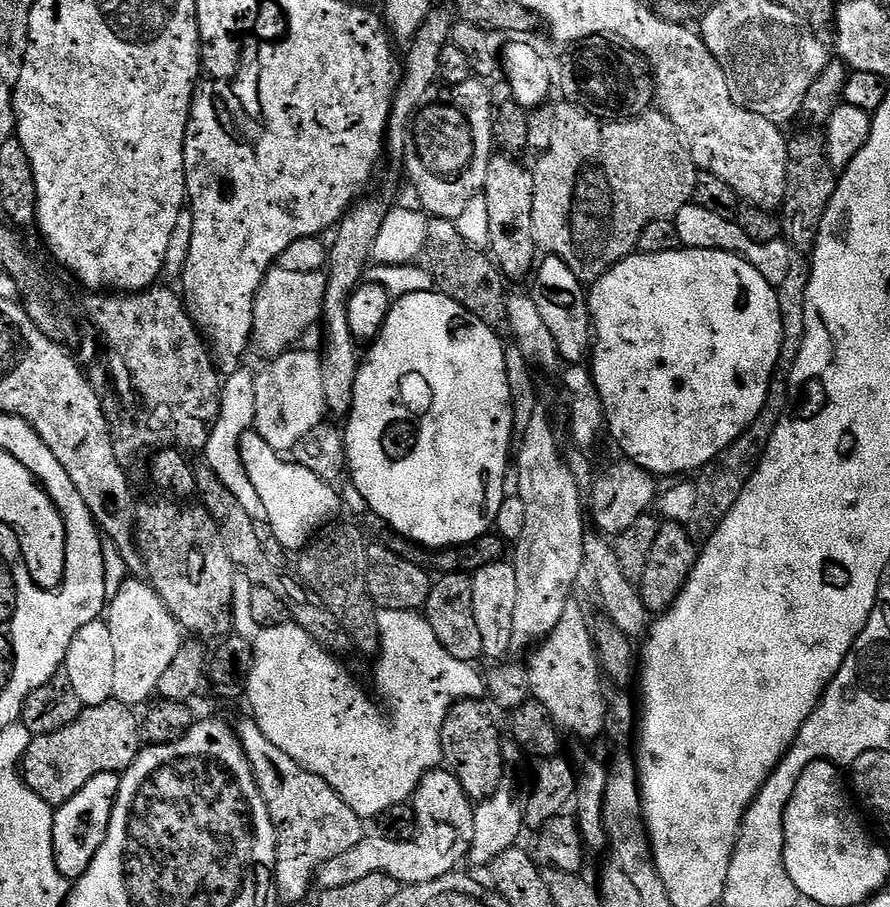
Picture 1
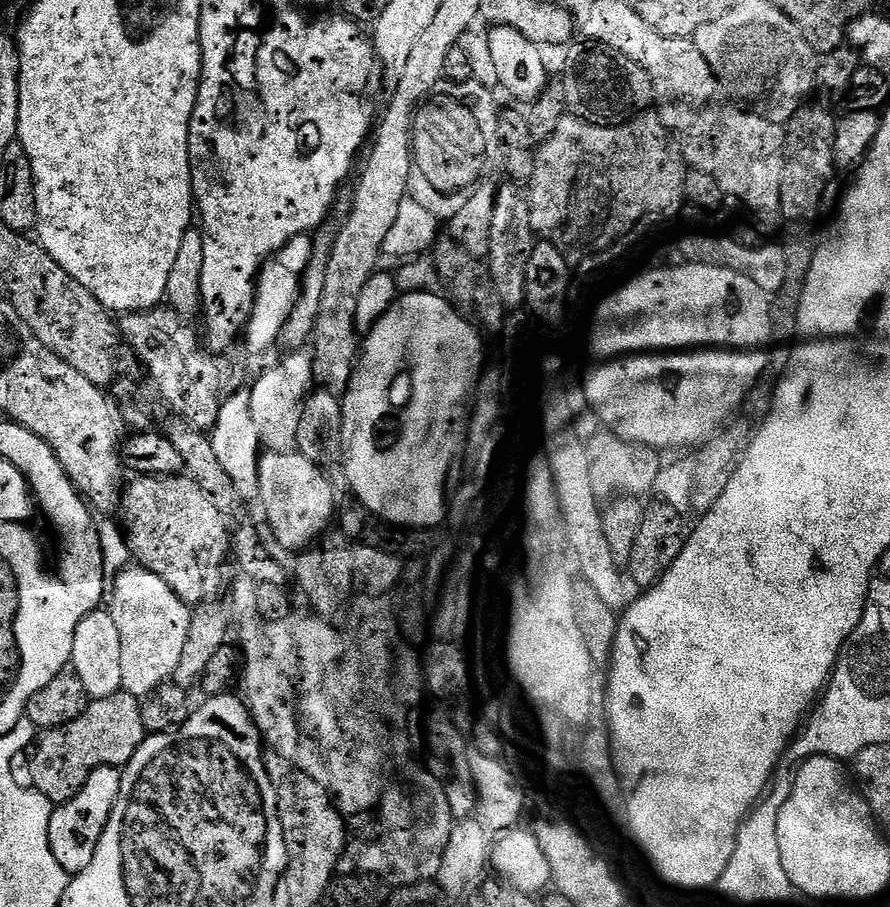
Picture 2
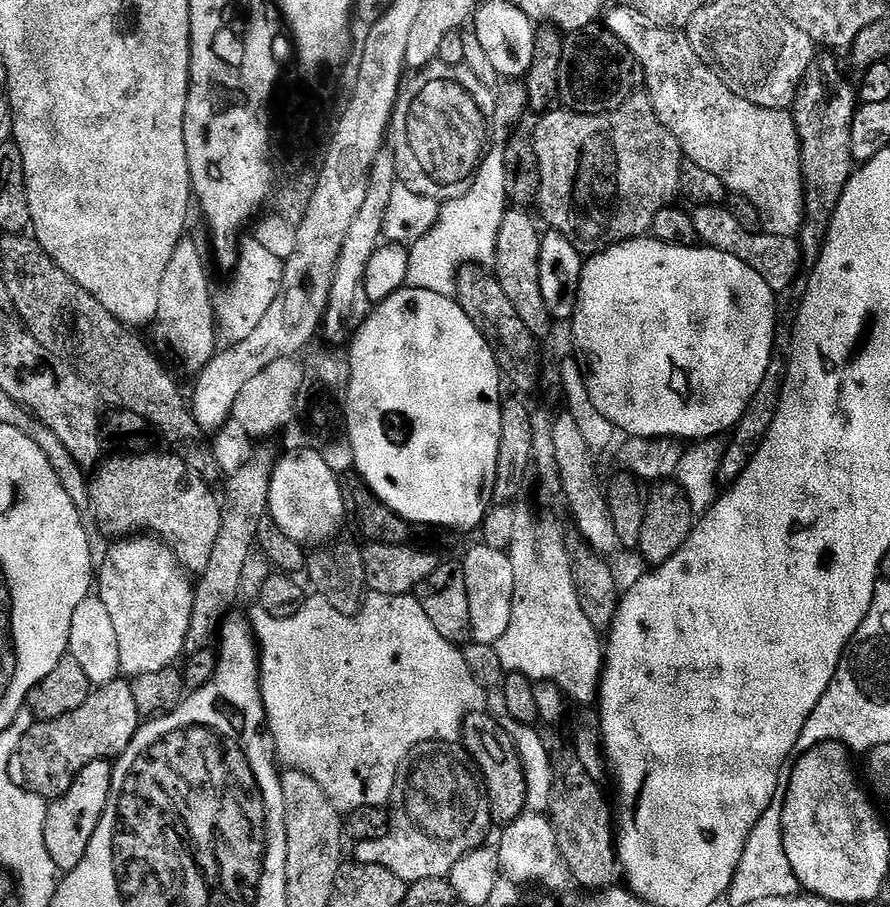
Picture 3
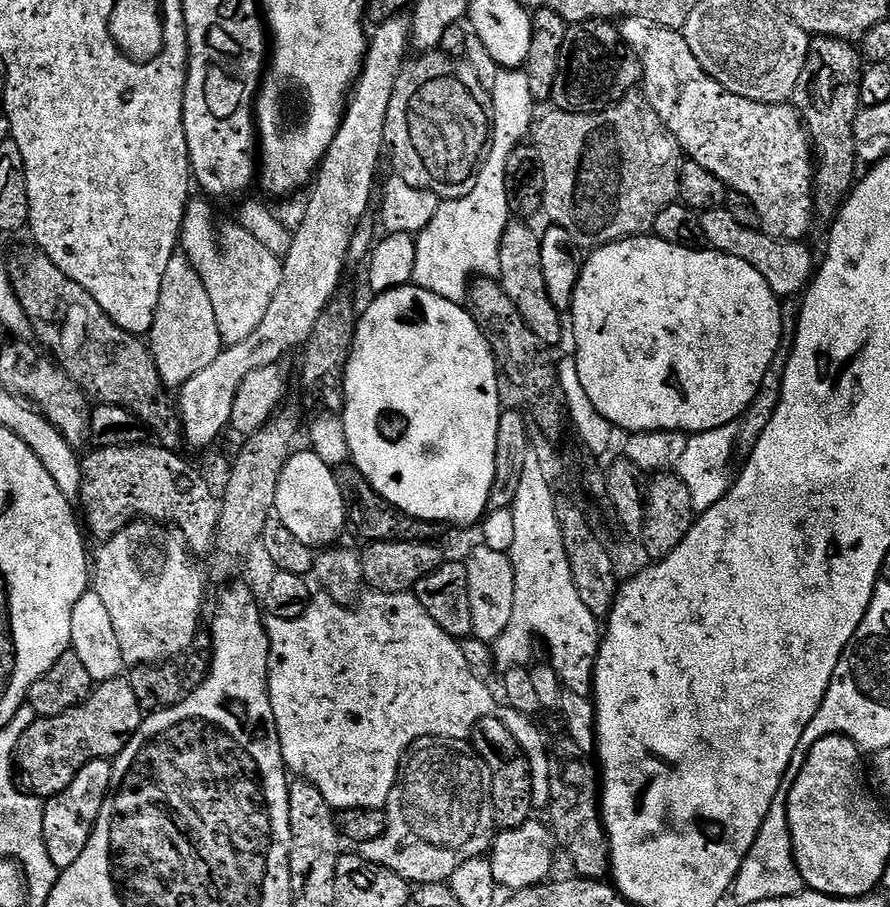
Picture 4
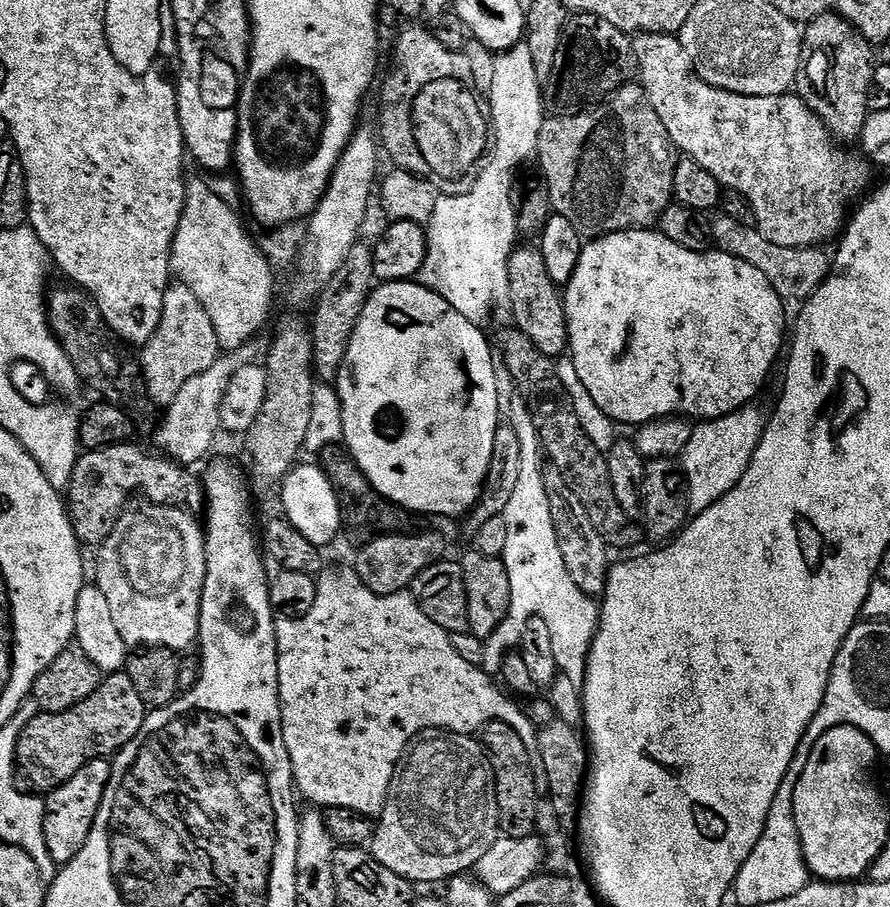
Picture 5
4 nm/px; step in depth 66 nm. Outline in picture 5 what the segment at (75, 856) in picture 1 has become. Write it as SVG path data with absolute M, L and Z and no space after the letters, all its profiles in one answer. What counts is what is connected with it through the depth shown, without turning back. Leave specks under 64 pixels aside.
M91 760L74 778L70 778L62 786L47 793L44 800L44 845L50 850L50 858L58 866L70 861L86 846L86 838L90 838L90 830L94 826L94 818L98 814L98 806L102 806L102 794L106 794L106 786L110 782L112 760Z

